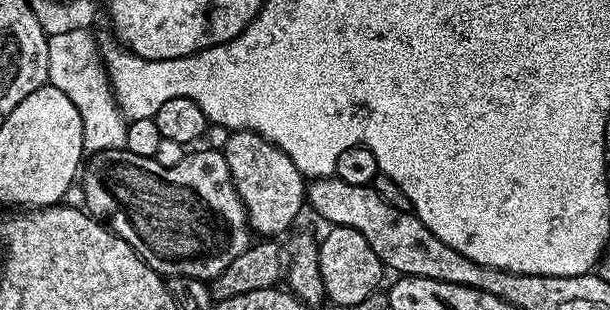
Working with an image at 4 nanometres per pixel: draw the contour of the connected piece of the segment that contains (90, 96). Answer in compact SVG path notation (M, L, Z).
M88 29L50 35L48 39L48 84L62 90L79 109L83 119L83 141L86 154L94 155L113 148L123 149L128 122L117 107L117 99L101 60L100 48Z

